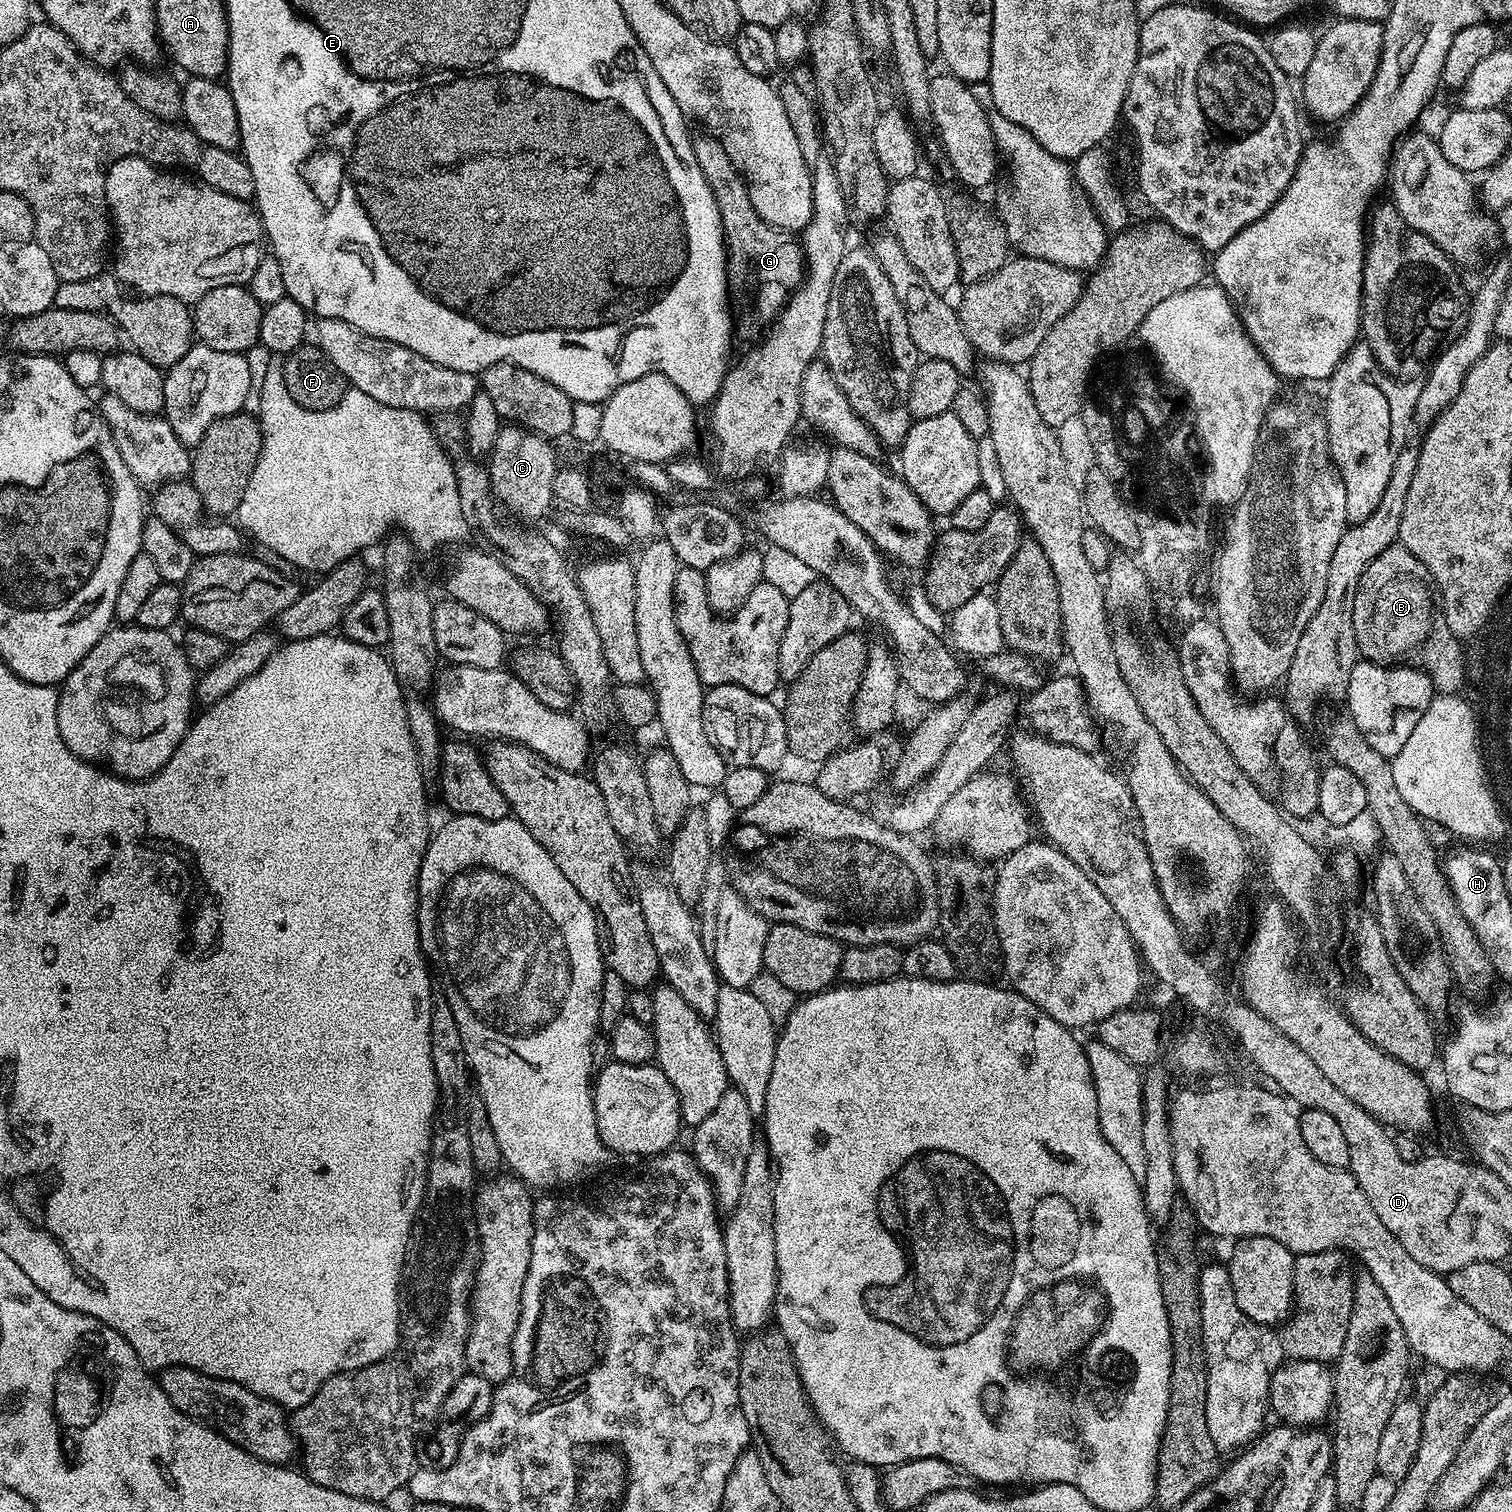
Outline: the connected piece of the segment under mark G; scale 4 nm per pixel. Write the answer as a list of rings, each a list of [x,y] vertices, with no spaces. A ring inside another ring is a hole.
[[[699,135],[692,136],[692,149],[694,150],[694,158],[698,162],[698,166],[702,166],[702,174],[718,202],[718,210],[724,223],[724,238],[731,283],[735,287],[736,284],[740,287],[740,292],[744,295],[744,300],[748,303],[753,318],[758,323],[764,324],[763,326],[771,325],[779,316],[785,304],[788,303],[789,296],[804,282],[806,265],[801,241],[793,233],[784,232],[780,228],[770,226],[756,213],[748,197],[748,185],[744,183],[744,177],[736,171],[736,168],[730,162],[730,158],[726,158],[726,150],[722,150],[720,143],[712,136]]]

